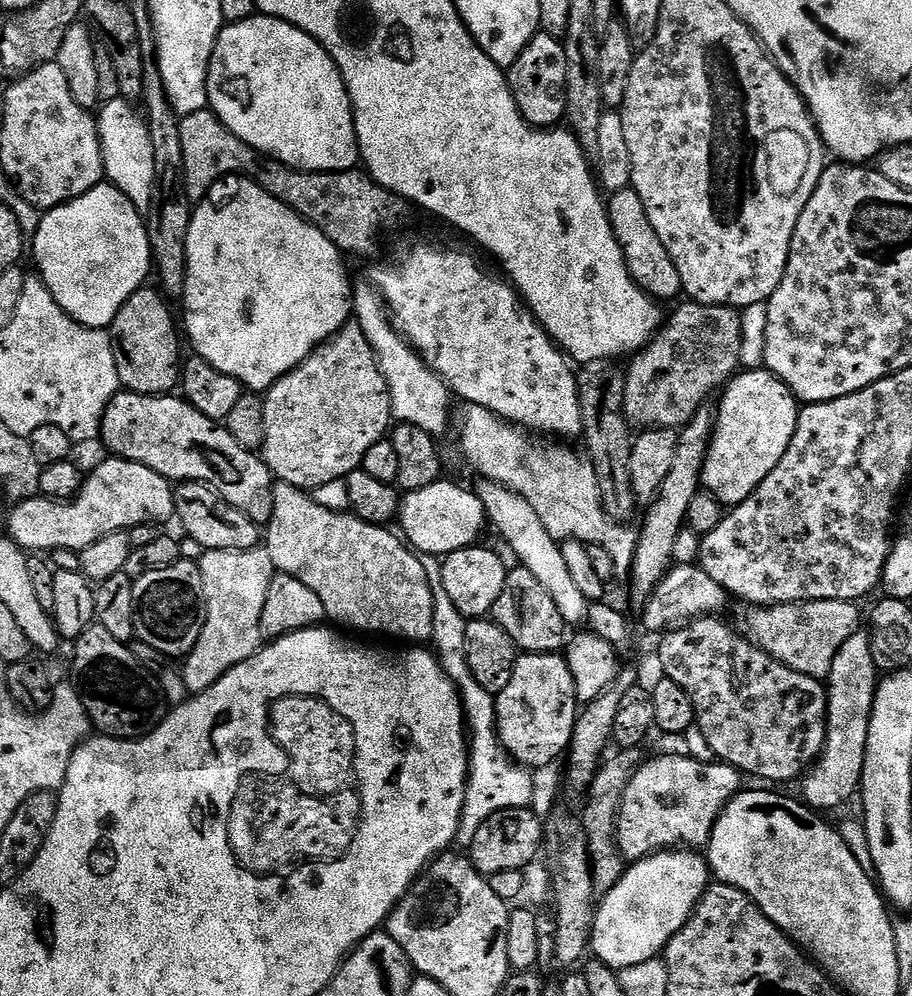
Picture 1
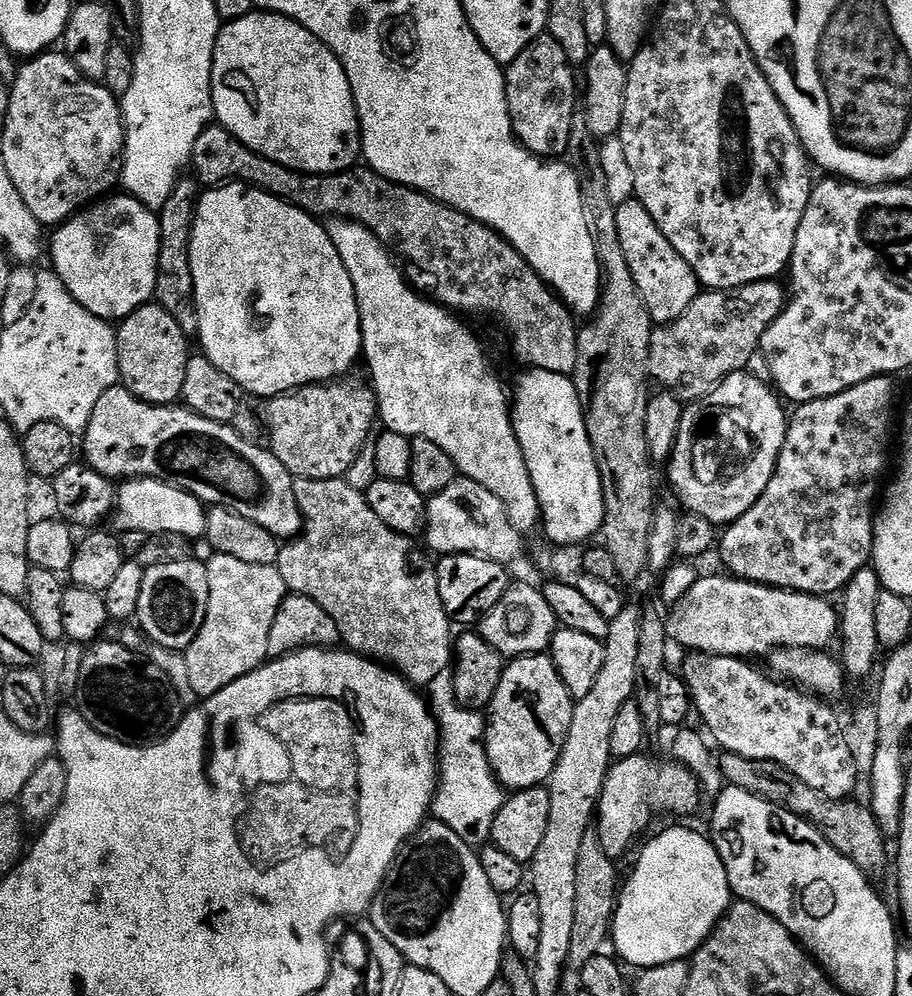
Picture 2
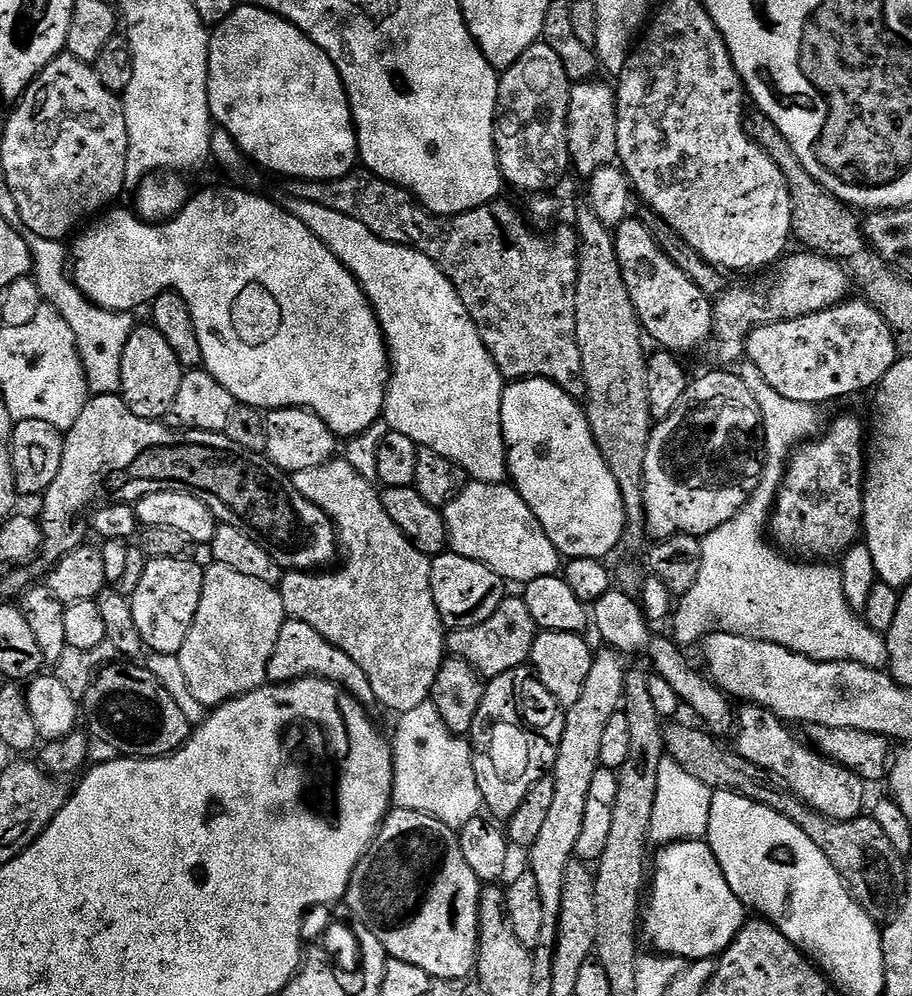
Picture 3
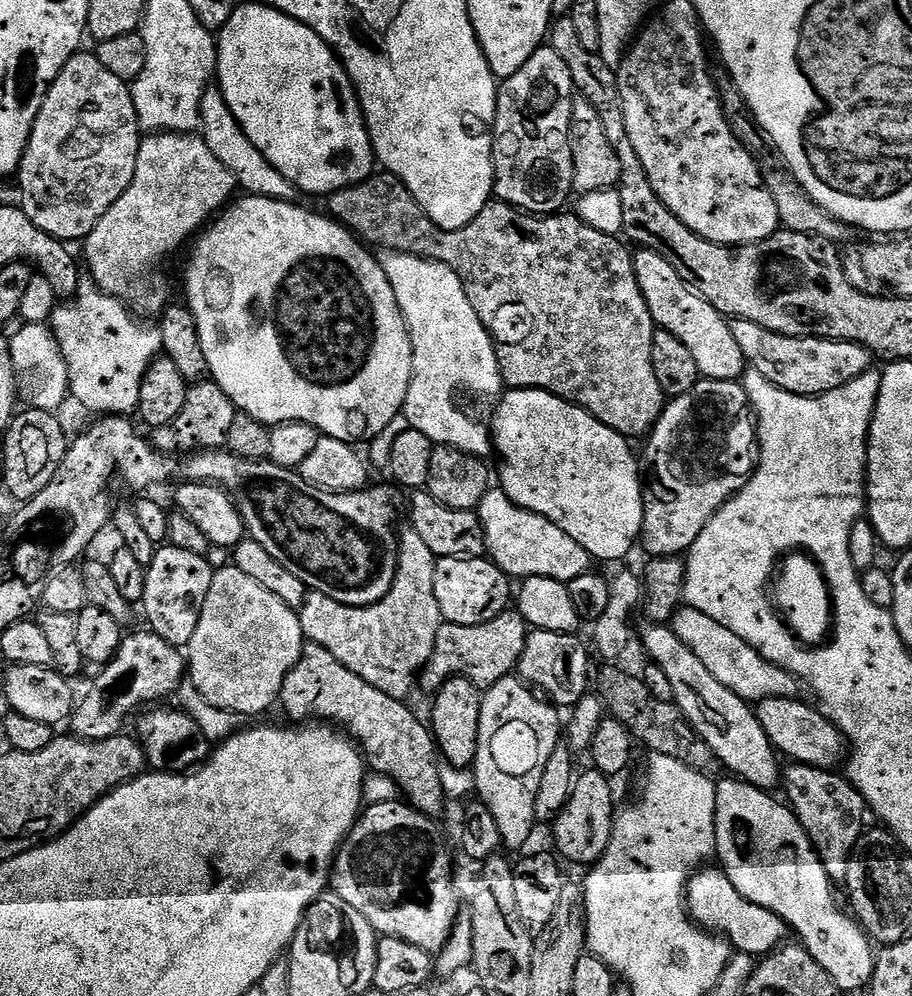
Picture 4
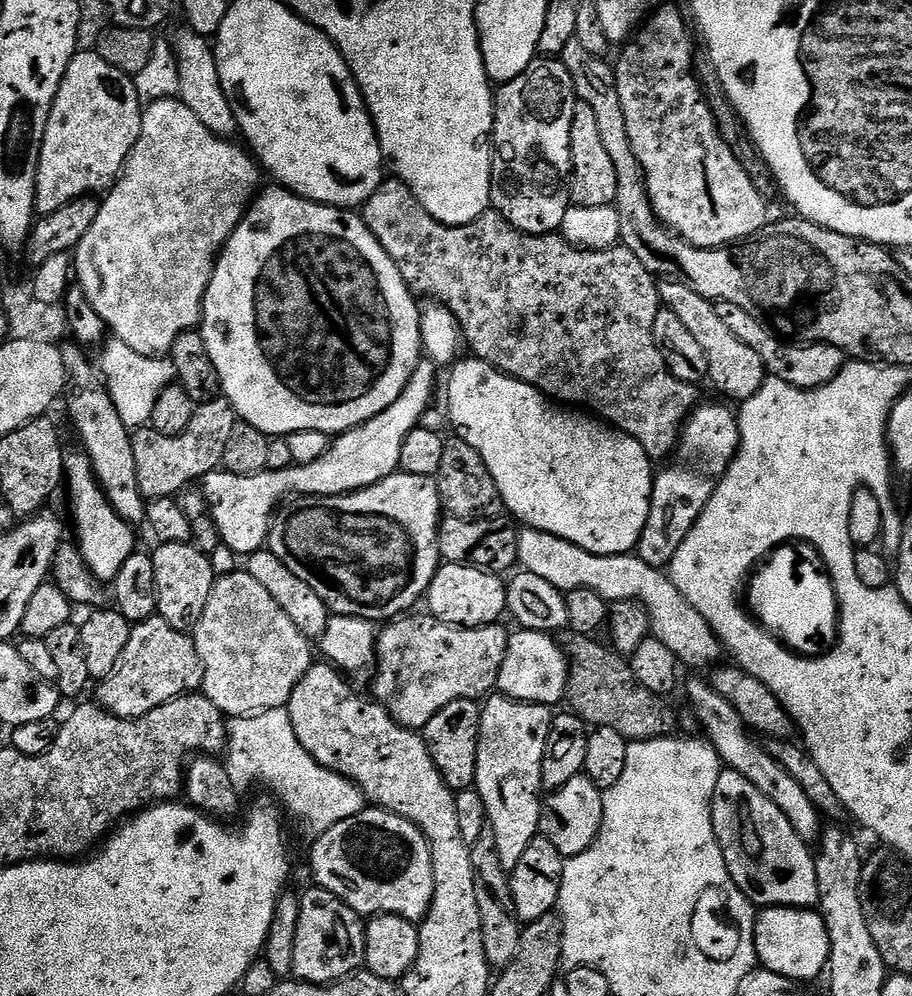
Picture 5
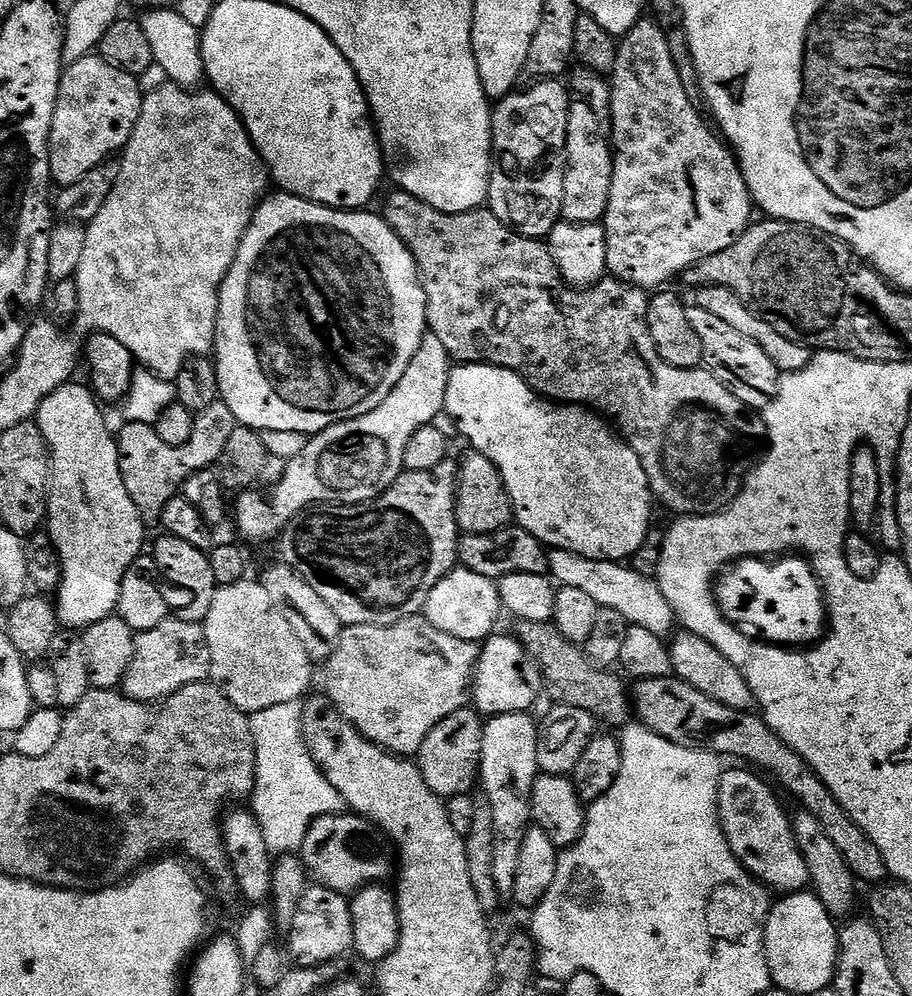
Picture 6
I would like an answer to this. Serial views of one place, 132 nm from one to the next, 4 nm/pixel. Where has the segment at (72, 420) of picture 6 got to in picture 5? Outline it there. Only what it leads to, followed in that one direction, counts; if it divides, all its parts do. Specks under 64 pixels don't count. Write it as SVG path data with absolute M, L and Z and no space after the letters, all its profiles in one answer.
M69 451L64 457L68 500L72 503L72 524L76 527L74 540L80 549L81 558L96 580L111 582L115 580L118 570L122 570L122 562L126 562L126 558L137 551L136 536L132 533L135 531L133 525L127 524L110 506L87 456L83 451L75 451Z

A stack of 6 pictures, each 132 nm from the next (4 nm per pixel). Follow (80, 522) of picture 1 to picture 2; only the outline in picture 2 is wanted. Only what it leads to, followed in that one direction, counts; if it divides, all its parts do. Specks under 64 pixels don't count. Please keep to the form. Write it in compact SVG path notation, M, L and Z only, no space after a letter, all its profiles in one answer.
M137 478L125 480L114 497L116 524L124 532L144 532L145 537L158 534L182 534L189 538L203 537L208 516L205 505L186 490L167 480Z

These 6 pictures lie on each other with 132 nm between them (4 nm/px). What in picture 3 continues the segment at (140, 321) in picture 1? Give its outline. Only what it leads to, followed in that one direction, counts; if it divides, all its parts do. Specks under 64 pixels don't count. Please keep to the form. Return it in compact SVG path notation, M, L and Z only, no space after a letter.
M133 327L132 337L128 339L128 349L124 351L124 378L122 381L124 401L133 412L137 412L139 416L145 416L147 420L160 420L167 417L178 398L178 390L182 390L182 378L185 371L185 367L179 360L179 355L167 340L166 335L160 332L157 327Z

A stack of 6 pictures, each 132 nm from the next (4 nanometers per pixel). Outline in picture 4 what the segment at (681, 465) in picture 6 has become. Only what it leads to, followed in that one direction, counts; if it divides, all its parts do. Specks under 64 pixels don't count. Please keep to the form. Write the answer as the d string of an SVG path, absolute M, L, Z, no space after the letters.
M373 174L362 183L354 185L353 188L338 190L327 197L326 204L328 204L327 215L343 224L365 245L371 246L373 249L384 248L383 250L388 252L407 252L414 256L422 256L426 260L436 260L439 264L450 266L456 271L466 290L466 298L470 298L470 306L474 306L474 314L478 314L482 326L492 335L500 373L509 389L537 388L538 390L546 390L550 394L562 398L567 404L577 404L579 408L587 408L591 416L598 418L598 422L610 426L614 431L629 438L647 437L660 421L660 415L664 413L666 397L662 386L658 386L657 376L654 375L654 358L652 357L652 343L654 342L654 334L658 329L652 320L650 308L646 306L646 298L642 298L642 290L638 286L638 278L634 274L633 253L623 239L607 236L590 226L586 226L574 214L568 214L568 216L564 216L565 214L553 214L546 217L533 216L520 211L518 208L511 208L503 202L489 202L465 228L447 232L446 229L439 228L421 210L418 202L410 194L410 190L406 190L406 186L397 176L387 174Z

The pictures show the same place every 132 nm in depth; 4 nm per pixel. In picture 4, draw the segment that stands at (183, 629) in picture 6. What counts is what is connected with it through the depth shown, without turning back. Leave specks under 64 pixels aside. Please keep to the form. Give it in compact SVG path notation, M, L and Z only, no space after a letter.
M143 630L144 632L129 631L121 639L118 650L109 664L103 665L96 676L96 681L88 688L84 697L75 701L70 717L71 735L82 740L105 740L117 735L124 724L124 719L133 712L139 713L145 706L155 705L157 702L164 702L168 695L170 697L186 680L186 656L177 645L166 642L157 632Z

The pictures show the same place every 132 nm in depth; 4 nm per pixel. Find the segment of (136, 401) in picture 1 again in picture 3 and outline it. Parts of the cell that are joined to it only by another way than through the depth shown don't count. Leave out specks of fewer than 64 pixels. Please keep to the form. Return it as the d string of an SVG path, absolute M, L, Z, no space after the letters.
M96 394L89 399L82 414L78 414L76 425L67 429L58 478L54 478L42 496L45 539L42 560L48 566L56 565L67 552L72 552L85 543L86 536L80 533L79 520L87 508L95 509L109 502L132 504L146 494L173 490L187 490L193 494L209 492L214 499L221 500L237 516L233 516L237 521L247 525L257 537L263 538L279 553L279 563L284 566L289 564L289 569L320 570L331 565L328 563L336 556L336 544L338 548L337 525L324 509L310 502L297 490L295 479L289 473L272 463L265 453L251 452L238 446L238 442L234 442L227 431L204 432L200 428L180 426L171 428L164 423L168 422L147 420L145 416L139 416L129 408L120 394Z

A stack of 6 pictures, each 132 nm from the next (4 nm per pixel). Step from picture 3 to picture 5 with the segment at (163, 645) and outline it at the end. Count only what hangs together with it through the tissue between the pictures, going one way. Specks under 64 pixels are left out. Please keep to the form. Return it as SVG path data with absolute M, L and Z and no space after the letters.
M161 544L151 553L156 583L156 611L179 632L191 633L210 602L210 590L218 579L211 559L199 552L195 544Z

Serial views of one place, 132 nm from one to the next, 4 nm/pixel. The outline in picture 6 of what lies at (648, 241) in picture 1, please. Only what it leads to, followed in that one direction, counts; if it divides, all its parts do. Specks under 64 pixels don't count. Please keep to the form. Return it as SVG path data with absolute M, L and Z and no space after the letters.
M695 306L689 307L690 326L694 326L694 331L698 334L698 339L702 341L702 354L704 364L708 371L713 372L718 378L718 382L726 385L732 393L749 410L763 409L770 398L775 397L776 391L780 389L781 372L774 362L770 362L770 354L758 346L750 338L742 338L738 330L726 326L726 322L721 322L719 318L714 318L706 310Z

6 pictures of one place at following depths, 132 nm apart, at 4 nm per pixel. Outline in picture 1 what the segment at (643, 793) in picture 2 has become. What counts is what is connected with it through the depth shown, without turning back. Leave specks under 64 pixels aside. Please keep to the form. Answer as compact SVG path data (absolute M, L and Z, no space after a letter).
M687 754L660 756L657 760L645 759L630 778L622 794L620 812L616 815L616 845L619 846L625 861L644 860L656 852L672 850L677 846L683 846L688 850L703 849L712 836L721 810L737 792L741 791L740 780L741 773L731 764L723 762L703 764Z

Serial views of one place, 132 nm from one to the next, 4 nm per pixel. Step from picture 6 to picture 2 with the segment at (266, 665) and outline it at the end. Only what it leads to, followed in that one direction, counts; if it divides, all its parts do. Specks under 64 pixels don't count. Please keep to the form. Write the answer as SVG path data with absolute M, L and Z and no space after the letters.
M215 554L207 562L208 605L206 618L194 638L194 642L183 653L184 672L188 675L188 688L196 698L213 696L218 690L230 686L247 672L253 672L269 659L268 643L270 642L270 626L274 622L274 614L284 601L286 589L282 582L282 574L275 564L255 564L242 562L238 558L230 558Z

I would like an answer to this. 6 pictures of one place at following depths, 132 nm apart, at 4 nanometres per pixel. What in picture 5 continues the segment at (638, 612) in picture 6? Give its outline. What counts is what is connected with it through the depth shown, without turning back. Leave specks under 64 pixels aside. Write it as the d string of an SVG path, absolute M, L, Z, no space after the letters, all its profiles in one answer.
M525 527L523 531L516 537L516 558L523 571L538 574L538 578L546 578L550 586L565 594L585 588L594 590L594 594L609 602L636 600L648 611L651 635L662 642L662 646L667 646L685 669L711 669L721 663L722 645L719 638L702 618L702 614L698 614L698 610L694 610L694 606L682 598L671 575L659 568L646 566L646 562L642 562L635 554L599 556L536 528Z

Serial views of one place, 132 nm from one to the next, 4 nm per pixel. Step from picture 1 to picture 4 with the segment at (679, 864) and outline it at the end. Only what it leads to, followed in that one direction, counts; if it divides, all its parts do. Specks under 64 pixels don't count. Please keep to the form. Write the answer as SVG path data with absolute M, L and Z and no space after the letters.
M716 866L697 871L688 881L686 889L688 915L701 928L725 937L736 952L744 952L753 958L763 958L785 943L790 929L778 914L757 904L751 904L742 894L736 892L726 873Z

